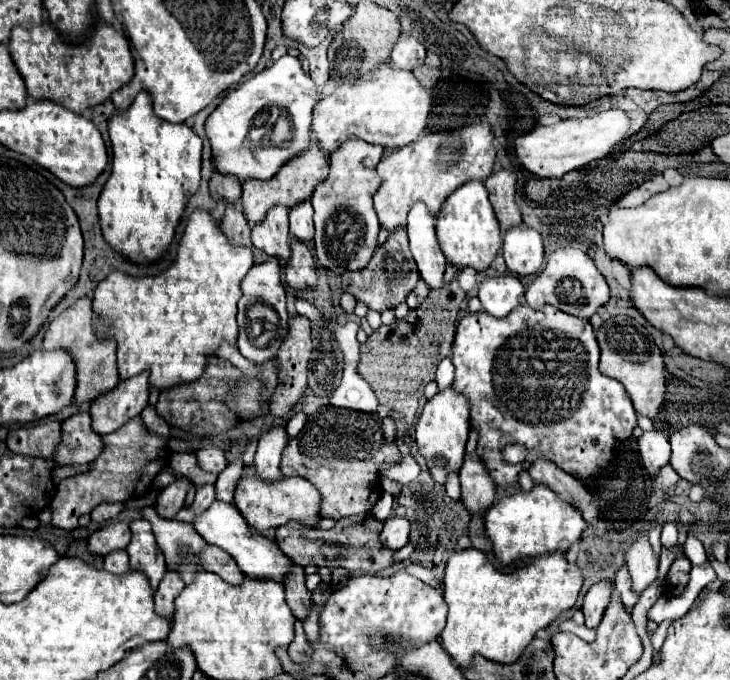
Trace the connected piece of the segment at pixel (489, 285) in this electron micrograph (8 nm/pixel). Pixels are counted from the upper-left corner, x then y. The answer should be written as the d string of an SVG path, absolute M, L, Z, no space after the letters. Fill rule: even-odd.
M498 276L480 284L478 298L484 306L484 312L496 318L504 318L522 302L524 292L526 288L516 276Z

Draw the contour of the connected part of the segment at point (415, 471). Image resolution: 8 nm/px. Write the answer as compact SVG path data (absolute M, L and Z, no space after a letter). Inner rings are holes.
M404 454L406 458L402 458L402 462L396 462L396 464L382 464L380 466L380 476L382 478L388 478L392 482L398 482L400 486L406 486L410 484L418 474L420 474L420 468L416 464L416 460L412 462L412 458L408 454Z

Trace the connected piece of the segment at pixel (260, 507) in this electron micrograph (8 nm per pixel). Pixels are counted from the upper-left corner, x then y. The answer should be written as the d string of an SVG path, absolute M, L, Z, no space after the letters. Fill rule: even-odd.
M244 476L234 492L234 504L248 522L258 532L270 530L270 528L280 528L288 522L298 522L308 528L318 528L318 522L322 520L320 516L320 492L308 480L302 480L300 476L294 478L282 478L274 484L266 484L258 480L256 476Z

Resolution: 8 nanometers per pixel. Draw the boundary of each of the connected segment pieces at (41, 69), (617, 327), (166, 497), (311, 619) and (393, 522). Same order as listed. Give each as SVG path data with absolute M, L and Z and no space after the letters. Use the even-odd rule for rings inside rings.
M102 20L94 24L92 34L82 44L66 44L52 24L34 28L16 26L8 52L32 100L52 100L76 114L106 102L112 92L120 90L134 76L134 60L126 36Z
M612 316L596 330L596 338L602 350L600 372L624 384L638 414L656 418L666 394L666 368L662 352L654 344L654 340L646 334L646 328L634 318Z
M182 478L182 480L172 482L170 486L166 486L166 488L160 492L158 502L156 502L156 506L154 506L160 518L172 520L172 518L178 514L178 510L184 506L188 486L190 486L190 482L188 482L186 478Z
M312 603L312 608L310 608L310 614L308 618L303 622L303 628L306 634L307 639L311 643L315 643L318 641L319 636L319 617L317 613L317 608L314 603Z
M390 516L384 522L384 530L380 532L380 542L384 544L384 548L396 552L408 542L408 532L410 532L410 522L406 518Z

